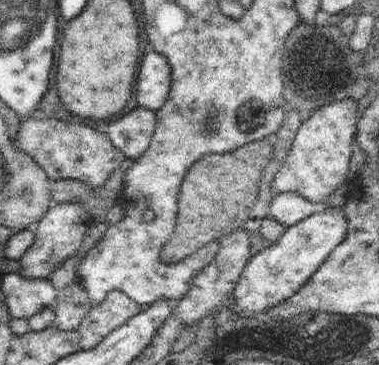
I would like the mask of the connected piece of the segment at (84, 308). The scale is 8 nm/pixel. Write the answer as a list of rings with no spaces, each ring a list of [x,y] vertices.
[[[79,284],[65,286],[57,294],[56,318],[52,326],[63,331],[77,329],[92,305],[85,287]]]

